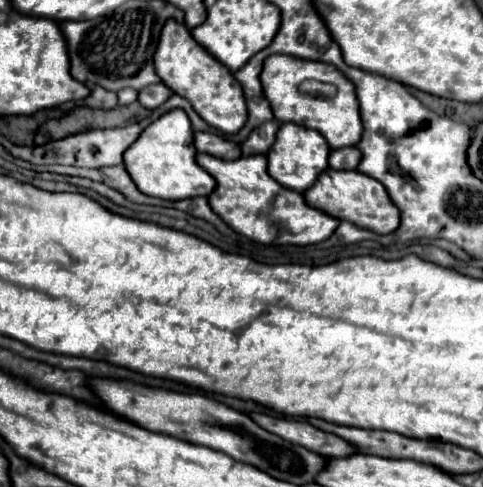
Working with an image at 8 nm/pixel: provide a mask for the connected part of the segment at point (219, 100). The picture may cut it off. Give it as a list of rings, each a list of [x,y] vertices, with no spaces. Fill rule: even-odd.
[[[168,20],[160,34],[160,44],[154,56],[156,72],[164,84],[168,84],[178,96],[184,96],[204,122],[218,128],[224,134],[236,134],[246,122],[246,100],[242,86],[234,74],[216,58],[210,56],[190,34],[184,24]]]

